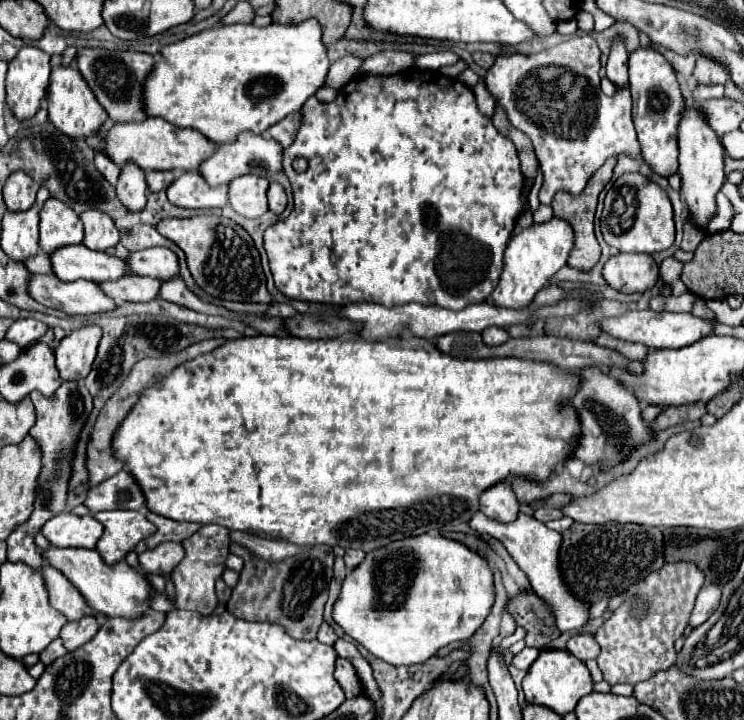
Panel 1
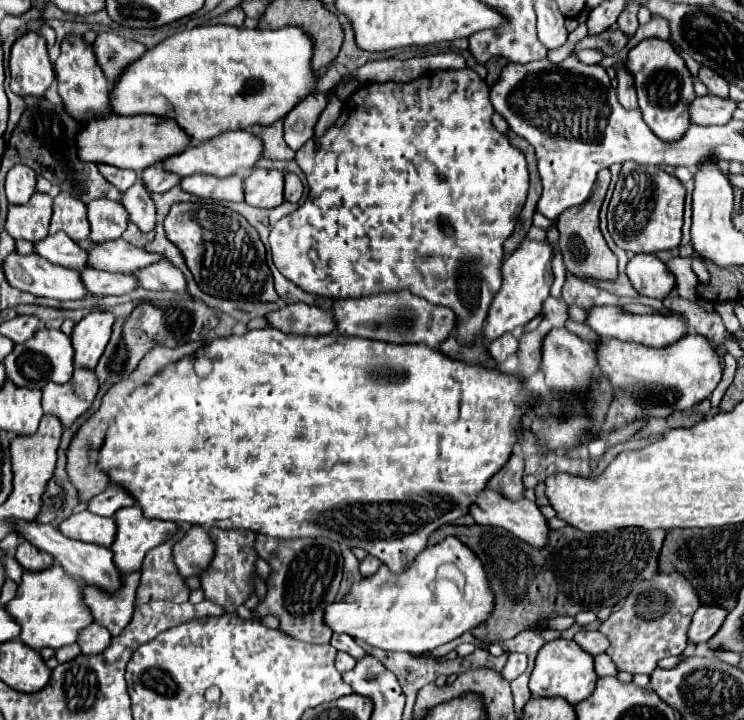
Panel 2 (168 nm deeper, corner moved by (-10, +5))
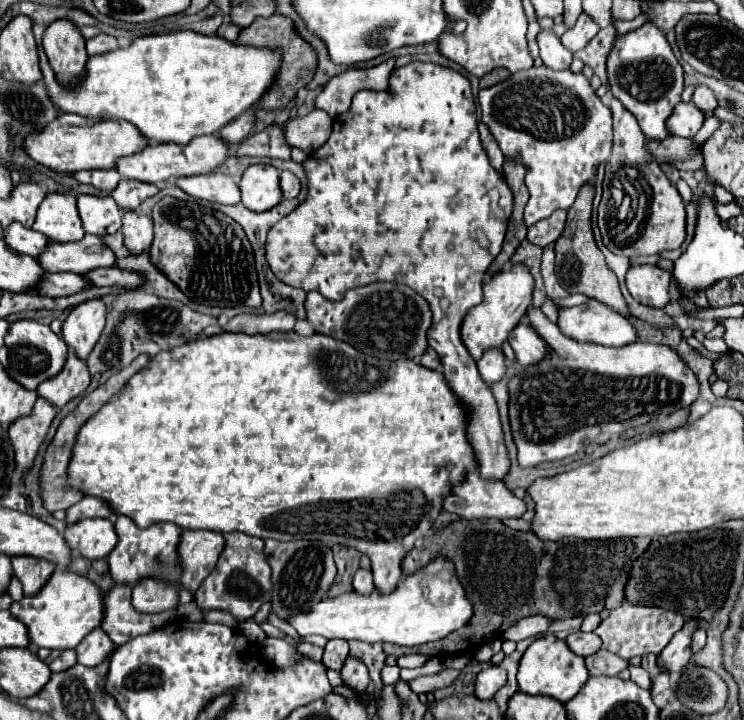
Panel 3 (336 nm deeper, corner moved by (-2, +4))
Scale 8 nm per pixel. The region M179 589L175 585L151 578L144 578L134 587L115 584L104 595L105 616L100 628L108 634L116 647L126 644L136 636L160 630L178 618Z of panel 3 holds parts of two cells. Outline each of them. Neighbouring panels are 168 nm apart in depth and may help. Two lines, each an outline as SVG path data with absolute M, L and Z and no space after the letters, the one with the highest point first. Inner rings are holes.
M144 578L132 587L132 605L137 612L158 613L177 609L180 587L162 580Z
M115 584L104 595L105 616L100 628L108 634L116 647L142 634L160 630L172 623L177 616L177 609L158 612L137 612L132 605L132 587Z

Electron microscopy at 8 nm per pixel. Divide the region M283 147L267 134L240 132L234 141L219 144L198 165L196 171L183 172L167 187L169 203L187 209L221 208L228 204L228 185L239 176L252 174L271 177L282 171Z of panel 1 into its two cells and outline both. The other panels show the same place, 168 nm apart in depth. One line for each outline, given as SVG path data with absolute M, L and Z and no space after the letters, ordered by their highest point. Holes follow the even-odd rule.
M249 131L240 132L234 141L228 141L226 144L219 144L215 147L210 156L201 161L201 165L198 165L196 172L201 174L206 184L212 187L222 184L229 185L232 180L247 174L269 178L282 171L283 149L281 144L276 143L276 140L273 140L267 134L255 134Z
M196 171L183 172L166 191L169 203L182 208L215 209L228 204L228 185L209 186Z

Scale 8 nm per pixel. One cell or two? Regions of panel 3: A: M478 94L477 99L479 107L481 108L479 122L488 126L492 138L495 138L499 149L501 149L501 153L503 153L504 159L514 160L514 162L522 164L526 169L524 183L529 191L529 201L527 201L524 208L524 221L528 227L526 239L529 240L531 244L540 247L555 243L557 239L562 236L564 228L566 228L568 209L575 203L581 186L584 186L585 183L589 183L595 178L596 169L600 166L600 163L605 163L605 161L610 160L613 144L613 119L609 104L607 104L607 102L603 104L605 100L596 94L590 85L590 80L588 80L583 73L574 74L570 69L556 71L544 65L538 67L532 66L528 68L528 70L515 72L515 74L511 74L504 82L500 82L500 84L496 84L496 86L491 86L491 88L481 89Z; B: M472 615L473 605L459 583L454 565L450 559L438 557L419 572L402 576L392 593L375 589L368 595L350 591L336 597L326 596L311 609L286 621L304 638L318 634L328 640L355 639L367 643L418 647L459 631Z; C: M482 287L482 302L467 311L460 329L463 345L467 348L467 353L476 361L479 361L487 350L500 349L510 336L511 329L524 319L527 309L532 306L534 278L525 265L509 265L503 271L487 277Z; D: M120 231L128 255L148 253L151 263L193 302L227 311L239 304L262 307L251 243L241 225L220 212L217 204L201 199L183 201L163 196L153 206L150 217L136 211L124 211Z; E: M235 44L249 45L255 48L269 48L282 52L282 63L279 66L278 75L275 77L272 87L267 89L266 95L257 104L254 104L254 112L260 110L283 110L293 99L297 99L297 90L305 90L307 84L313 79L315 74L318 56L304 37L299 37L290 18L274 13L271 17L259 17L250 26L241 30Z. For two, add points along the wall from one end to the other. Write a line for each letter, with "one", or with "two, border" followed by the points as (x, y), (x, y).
A: two, border (567, 211), (561, 208), (555, 210), (546, 218), (528, 227)
B: one
C: one
D: two, border (150, 216), (153, 237), (148, 247), (148, 252)
E: one

